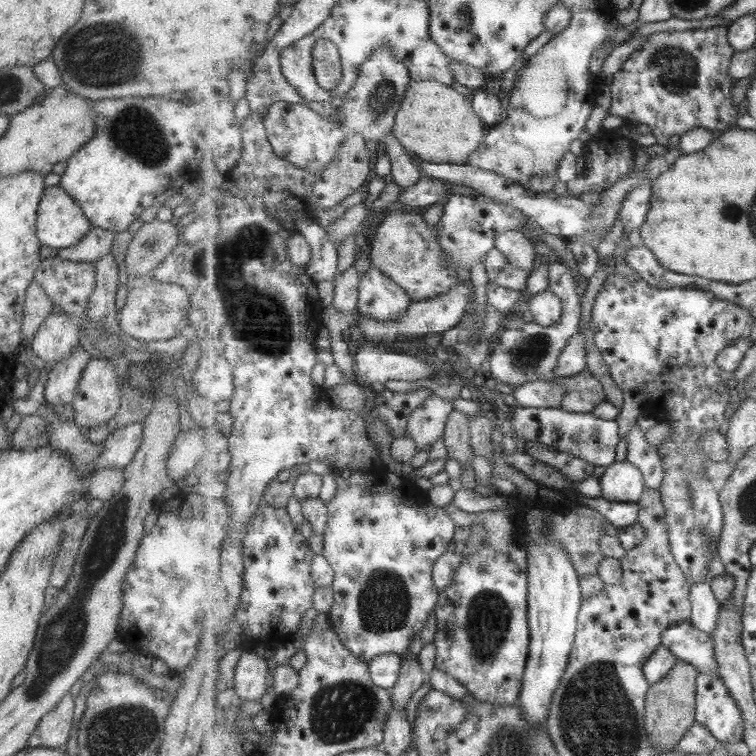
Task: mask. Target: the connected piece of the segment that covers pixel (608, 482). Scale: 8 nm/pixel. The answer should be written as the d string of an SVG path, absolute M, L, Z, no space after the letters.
M627 460L606 468L600 482L602 498L619 503L639 503L646 488L642 471Z

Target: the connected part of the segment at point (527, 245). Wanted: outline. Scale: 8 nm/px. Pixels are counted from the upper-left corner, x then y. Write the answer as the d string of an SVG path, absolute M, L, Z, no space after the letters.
M518 230L498 232L496 236L496 248L508 258L508 261L516 267L531 271L537 268L539 256L535 252L533 242Z

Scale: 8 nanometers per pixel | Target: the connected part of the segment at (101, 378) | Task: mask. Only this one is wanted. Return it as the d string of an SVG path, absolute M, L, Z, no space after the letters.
M89 359L81 371L71 402L74 423L94 428L112 418L120 407L120 386L109 359Z

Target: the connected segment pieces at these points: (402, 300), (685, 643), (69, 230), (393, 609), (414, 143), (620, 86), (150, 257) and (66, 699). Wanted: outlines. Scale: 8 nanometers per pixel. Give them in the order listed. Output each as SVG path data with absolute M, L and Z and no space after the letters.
M370 267L362 277L358 308L375 320L401 320L412 306L412 296L380 268Z
M690 620L673 625L662 636L667 647L679 660L691 663L701 673L718 674L716 645L712 635L699 630Z
M59 185L43 189L35 223L40 246L67 248L83 239L92 227L79 205Z
M385 466L373 467L373 469L365 469L365 471L353 471L353 469L330 467L330 475L335 476L338 484L338 491L333 500L327 504L329 508L329 521L326 533L323 536L323 553L327 558L329 564L335 570L335 582L333 582L333 589L335 589L336 601L333 605L332 611L329 614L329 625L340 636L341 642L351 651L355 656L361 657L366 663L381 655L398 654L402 655L413 642L415 634L419 634L429 618L429 612L436 610L439 606L440 590L437 589L433 581L434 564L448 551L451 540L455 536L458 526L455 526L451 514L443 508L433 507L430 503L429 495L424 490L416 490L415 485L411 480L406 480L403 476L397 476L393 472L389 472Z
M412 80L392 132L422 161L467 165L486 137L481 119L473 114L471 100L451 86L431 80Z
M713 26L705 30L685 30L684 32L657 32L651 35L651 38L647 38L641 46L630 57L627 62L621 67L620 71L613 76L614 81L609 86L612 93L612 106L610 107L609 115L620 116L625 120L625 124L628 126L633 122L643 123L651 128L651 133L658 140L658 144L667 146L671 142L671 136L675 134L683 136L686 132L692 131L694 128L705 127L711 130L719 129L726 131L729 128L735 127L737 122L737 106L733 106L733 100L731 98L732 90L736 85L736 81L731 75L731 64L733 55L736 54L736 49L732 47L731 41L728 39L729 26Z
M153 219L132 235L124 253L127 274L149 275L150 270L181 240L180 225Z
M67 693L48 711L45 716L41 716L26 740L29 747L57 749L67 742L73 718L73 698Z

